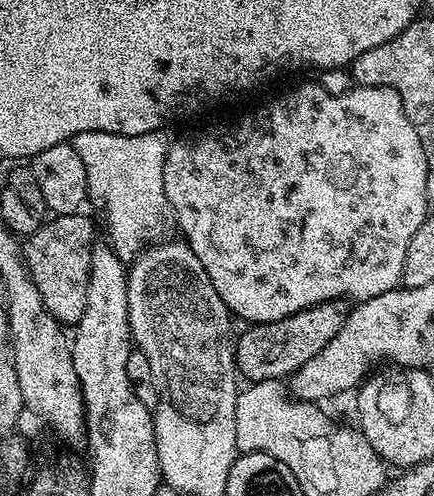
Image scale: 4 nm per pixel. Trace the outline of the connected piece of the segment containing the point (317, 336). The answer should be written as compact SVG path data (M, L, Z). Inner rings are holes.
M320 303L291 317L279 321L267 321L246 326L245 332L235 339L235 362L237 374L249 383L272 383L284 380L305 365L345 323L346 312L341 311L342 304Z

